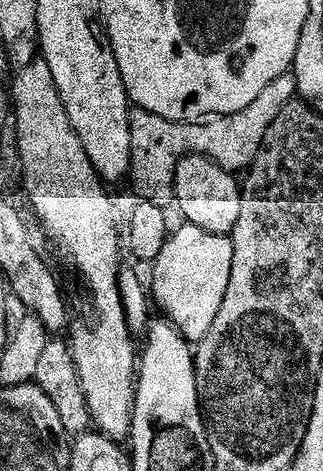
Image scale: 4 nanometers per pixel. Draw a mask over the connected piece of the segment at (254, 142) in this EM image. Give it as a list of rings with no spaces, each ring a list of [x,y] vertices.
[[[288,72],[277,76],[277,80],[273,80],[273,84],[269,84],[269,88],[265,88],[265,92],[261,92],[261,96],[257,96],[257,100],[253,100],[253,104],[249,104],[249,108],[241,108],[241,112],[236,114],[216,116],[210,120],[200,121],[198,124],[194,122],[170,122],[161,116],[150,114],[147,110],[132,109],[131,170],[171,170],[171,162],[180,162],[182,158],[199,154],[202,158],[213,160],[223,170],[246,171],[255,161],[255,157],[259,155],[259,149],[265,140],[265,132],[269,132],[269,124],[273,124],[273,120],[277,120],[277,112],[281,112],[281,108],[285,108],[285,104],[292,102],[296,94],[295,75]]]

